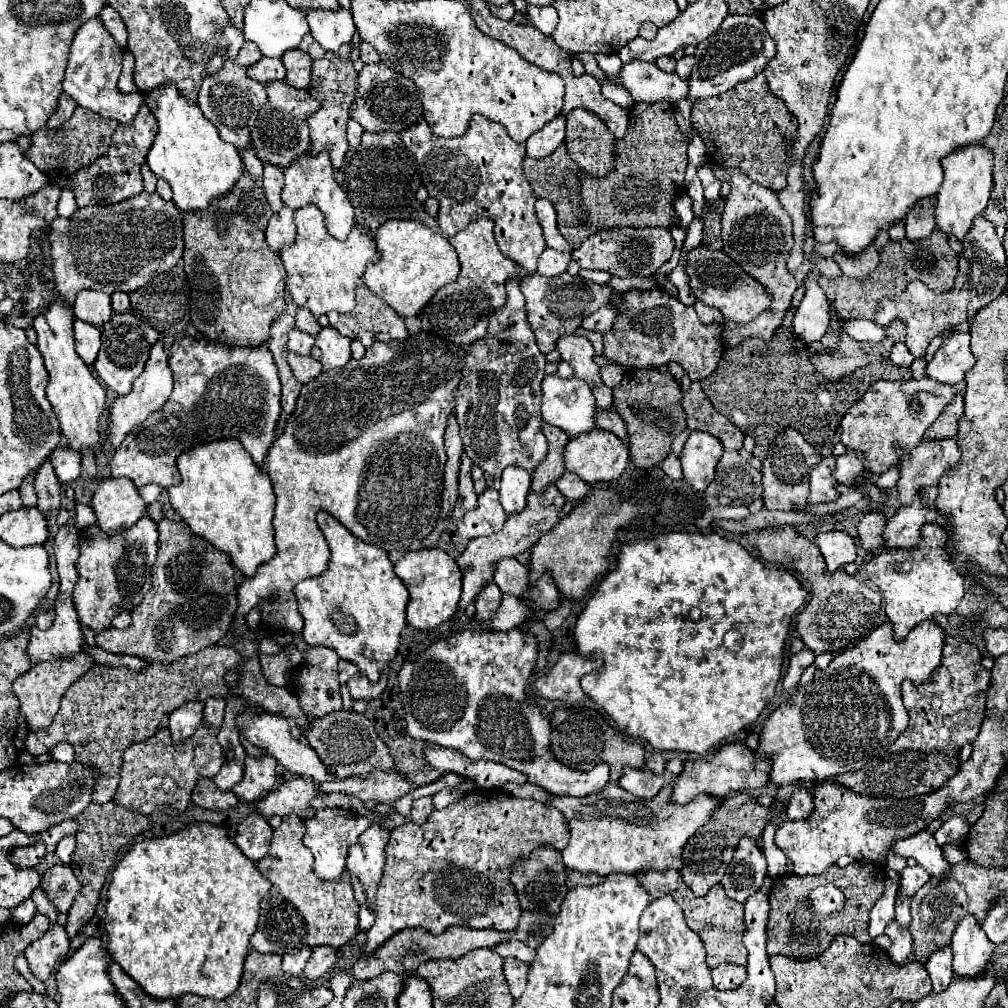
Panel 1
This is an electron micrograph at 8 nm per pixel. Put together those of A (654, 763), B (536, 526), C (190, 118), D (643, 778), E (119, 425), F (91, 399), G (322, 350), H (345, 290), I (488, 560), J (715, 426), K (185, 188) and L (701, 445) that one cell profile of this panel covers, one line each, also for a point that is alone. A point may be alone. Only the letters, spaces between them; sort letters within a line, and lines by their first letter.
A
B I
C K
D
E
F
G
H
J
L

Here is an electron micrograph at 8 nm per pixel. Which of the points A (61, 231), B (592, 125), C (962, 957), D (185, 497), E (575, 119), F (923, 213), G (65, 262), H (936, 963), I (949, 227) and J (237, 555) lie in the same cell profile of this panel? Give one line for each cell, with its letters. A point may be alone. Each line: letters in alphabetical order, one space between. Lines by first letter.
A G
B E
C
D J
F
H
I

